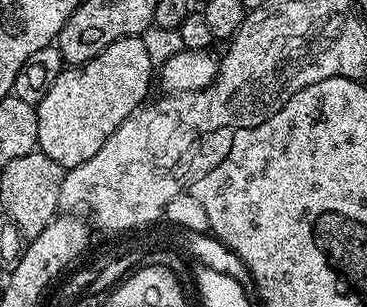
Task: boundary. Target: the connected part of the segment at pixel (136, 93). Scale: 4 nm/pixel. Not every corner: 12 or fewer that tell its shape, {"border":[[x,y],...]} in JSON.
{"border":[[144,37],[69,66],[36,106],[40,153],[74,170],[150,97]]}

